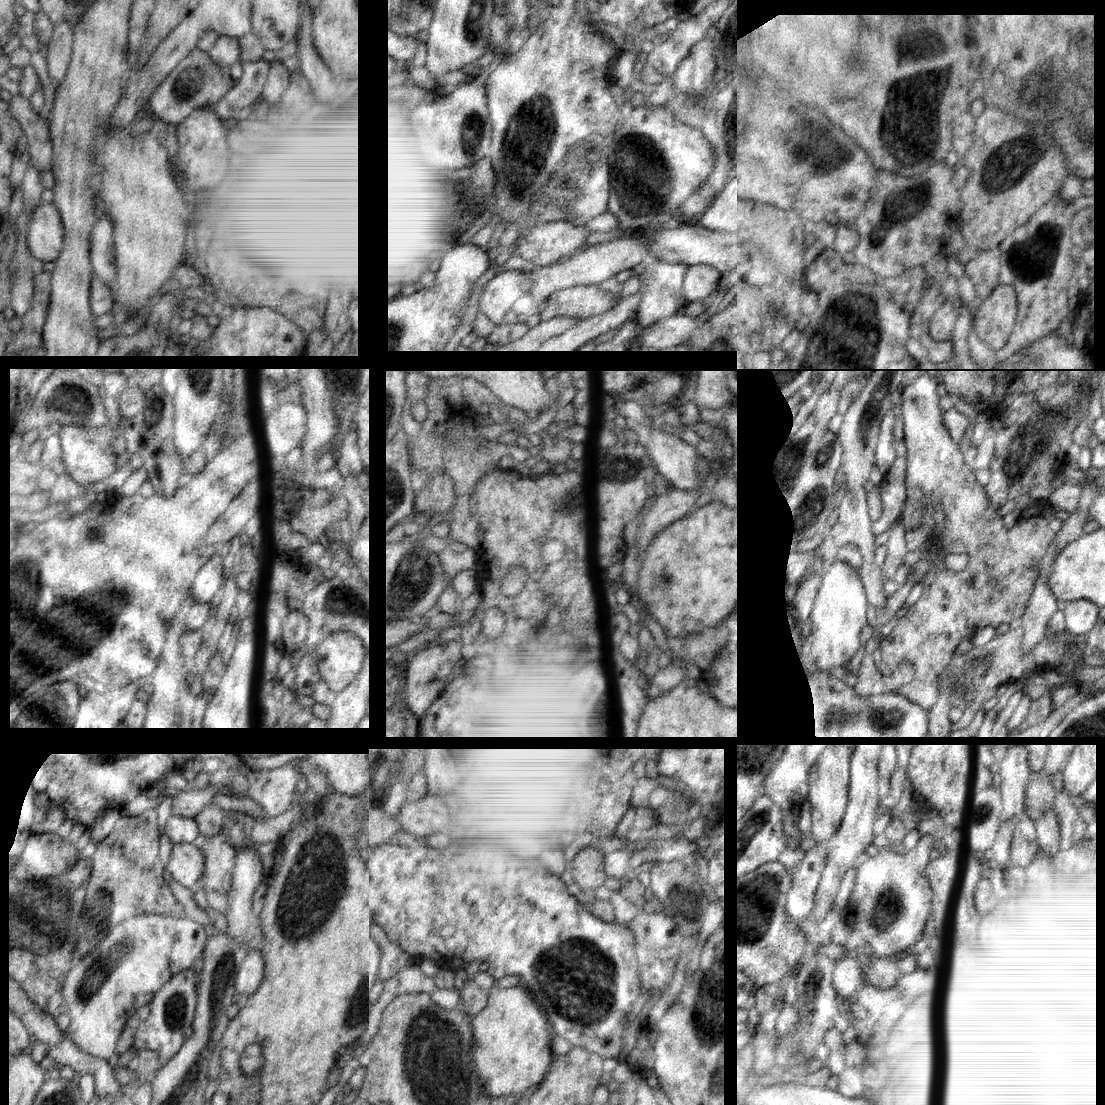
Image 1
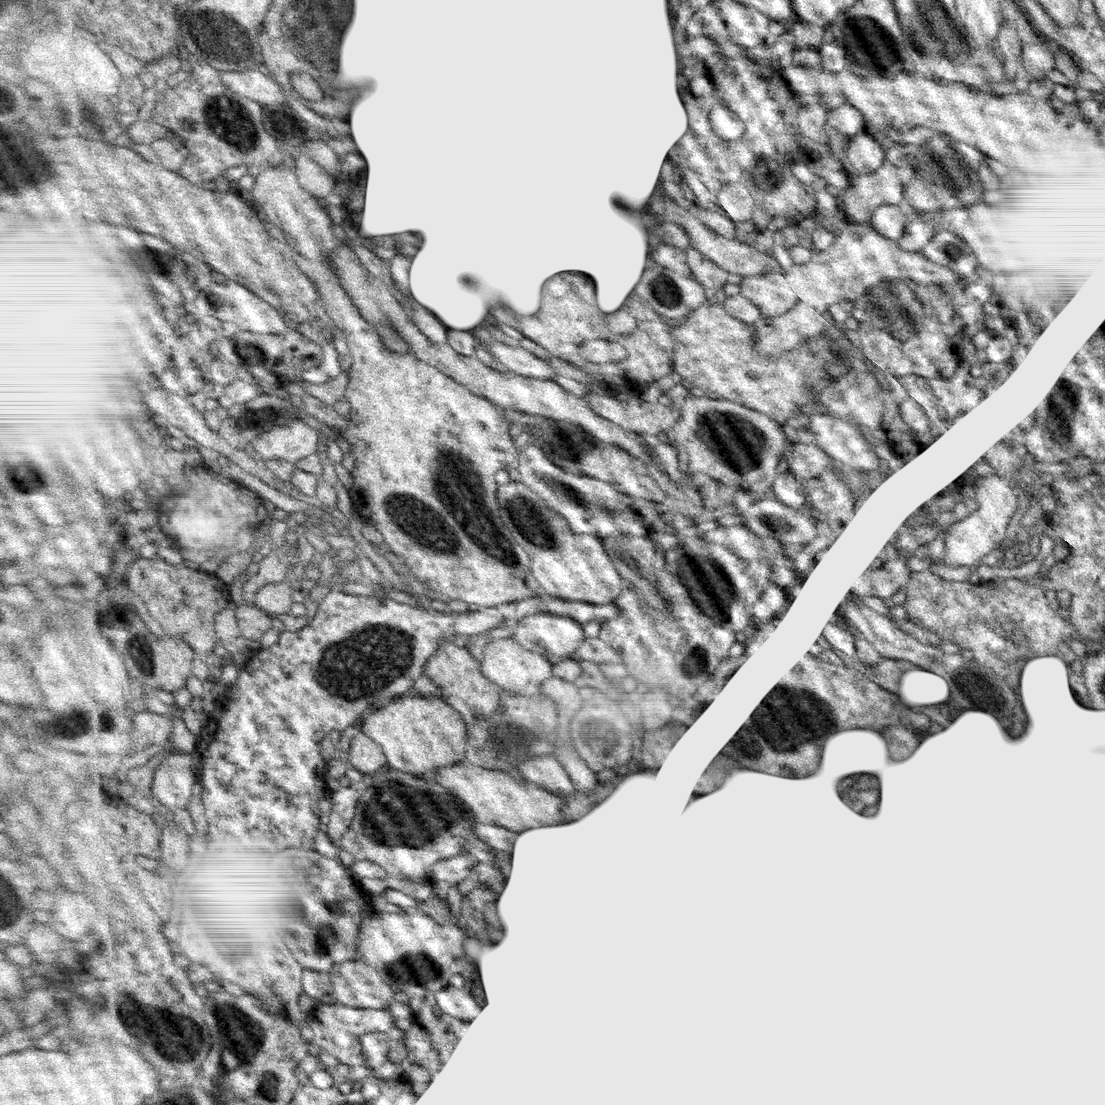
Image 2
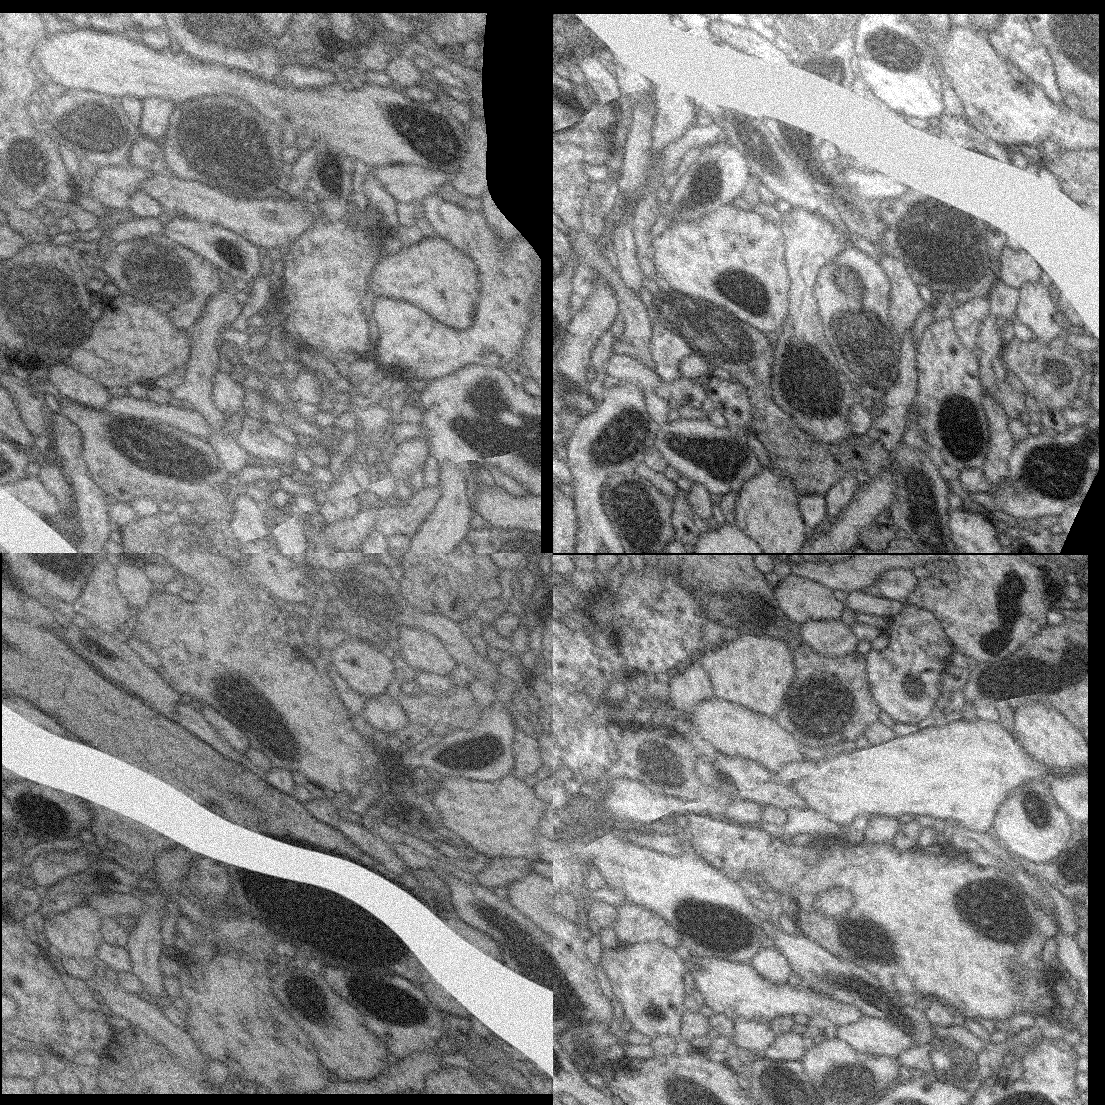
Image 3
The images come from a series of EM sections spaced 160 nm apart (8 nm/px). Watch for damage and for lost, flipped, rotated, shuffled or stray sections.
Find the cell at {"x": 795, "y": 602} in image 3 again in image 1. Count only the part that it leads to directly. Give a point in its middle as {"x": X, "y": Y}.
{"x": 225, "y": 9}

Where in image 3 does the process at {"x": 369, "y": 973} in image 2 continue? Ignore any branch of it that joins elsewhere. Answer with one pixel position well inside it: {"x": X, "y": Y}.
{"x": 635, "y": 924}

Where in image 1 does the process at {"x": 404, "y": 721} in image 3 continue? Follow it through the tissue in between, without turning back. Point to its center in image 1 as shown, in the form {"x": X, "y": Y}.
{"x": 1013, "y": 772}

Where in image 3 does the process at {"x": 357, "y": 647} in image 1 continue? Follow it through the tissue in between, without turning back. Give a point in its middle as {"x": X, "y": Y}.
{"x": 365, "y": 668}

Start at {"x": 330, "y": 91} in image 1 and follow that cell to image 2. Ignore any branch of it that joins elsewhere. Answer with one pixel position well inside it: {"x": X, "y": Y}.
{"x": 262, "y": 780}

